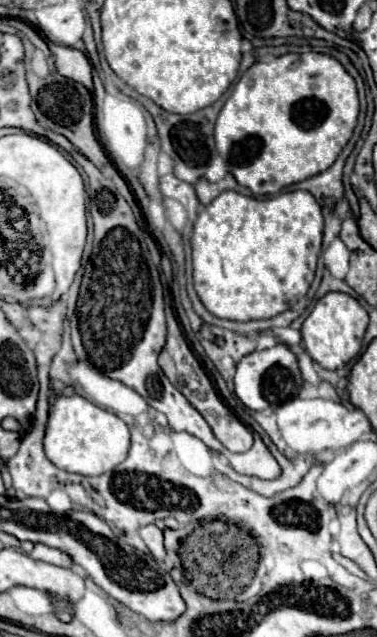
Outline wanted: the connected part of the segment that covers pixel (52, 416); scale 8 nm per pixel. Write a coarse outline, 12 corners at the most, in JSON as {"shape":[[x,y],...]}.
{"shape":[[83,396],[49,408],[43,450],[97,476],[129,450],[121,418]]}

